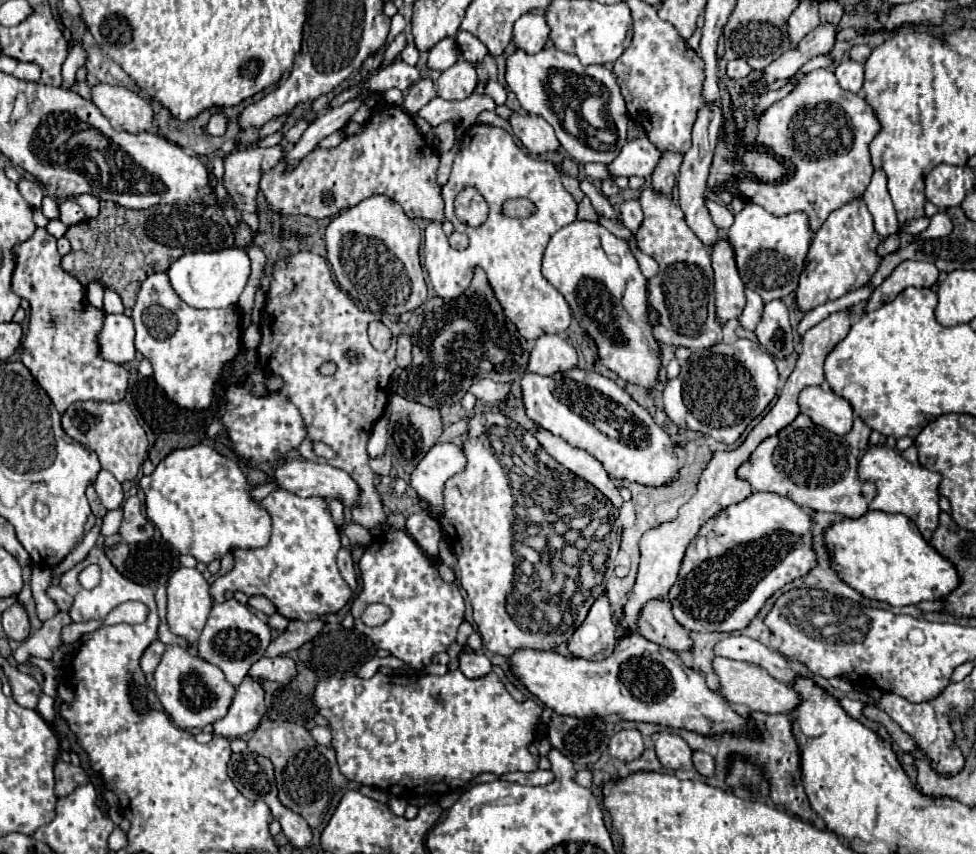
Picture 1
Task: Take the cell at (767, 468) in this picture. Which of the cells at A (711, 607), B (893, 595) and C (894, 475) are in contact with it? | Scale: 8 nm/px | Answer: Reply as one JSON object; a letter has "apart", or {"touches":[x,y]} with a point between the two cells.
{"A":{"touches":[785,496]},"B":{"touches":[856,518]},"C":{"touches":[866,480]}}

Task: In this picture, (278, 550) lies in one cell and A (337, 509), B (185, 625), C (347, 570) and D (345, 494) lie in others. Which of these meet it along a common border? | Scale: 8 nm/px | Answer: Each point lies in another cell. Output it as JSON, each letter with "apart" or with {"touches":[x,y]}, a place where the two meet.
{"A":{"touches":[331,515]},"B":{"touches":[209,593]},"C":{"touches":[341,575]},"D":{"touches":[302,496]}}

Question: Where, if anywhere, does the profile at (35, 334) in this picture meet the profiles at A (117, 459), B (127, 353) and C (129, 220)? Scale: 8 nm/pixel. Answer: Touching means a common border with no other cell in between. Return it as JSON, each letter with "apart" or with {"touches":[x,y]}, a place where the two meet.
{"A":{"touches":[92,400]},"B":{"touches":[100,347]},"C":{"touches":[70,274]}}

